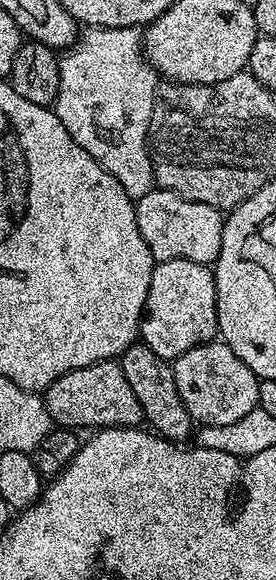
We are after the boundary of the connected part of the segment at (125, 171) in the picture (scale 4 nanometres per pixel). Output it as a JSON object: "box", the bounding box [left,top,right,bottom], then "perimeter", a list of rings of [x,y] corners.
{"box":[53,26,157,200],"perimeter":[[[138,26],[84,29],[75,45],[60,57],[61,84],[53,107],[73,141],[81,144],[125,188],[132,200],[138,200],[157,186],[147,151],[157,71],[147,61],[143,40]]]}

